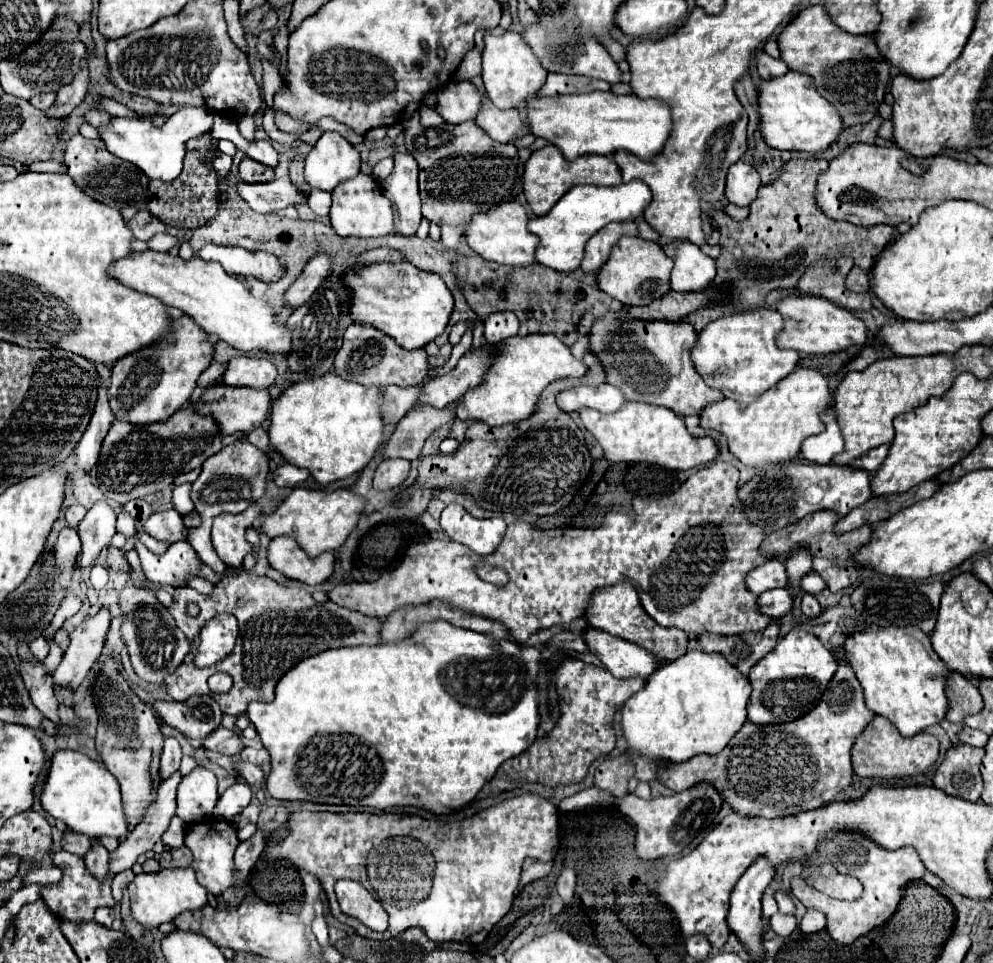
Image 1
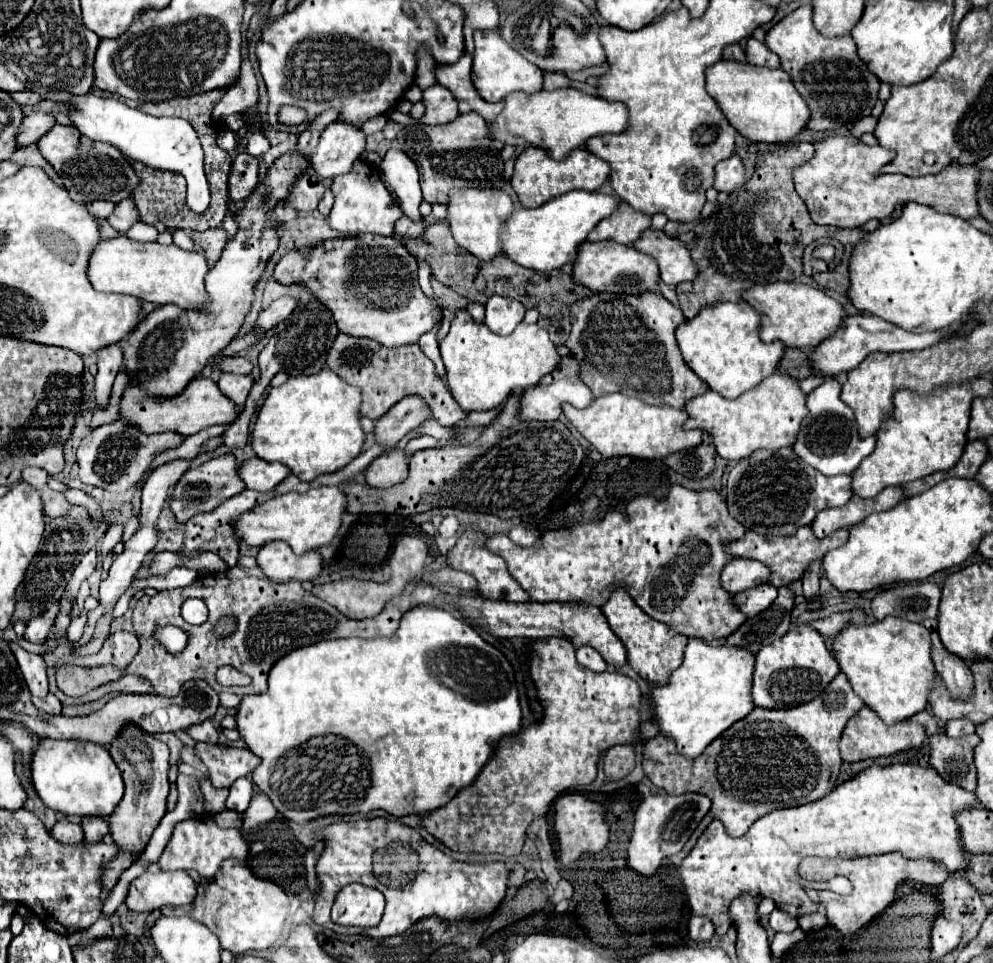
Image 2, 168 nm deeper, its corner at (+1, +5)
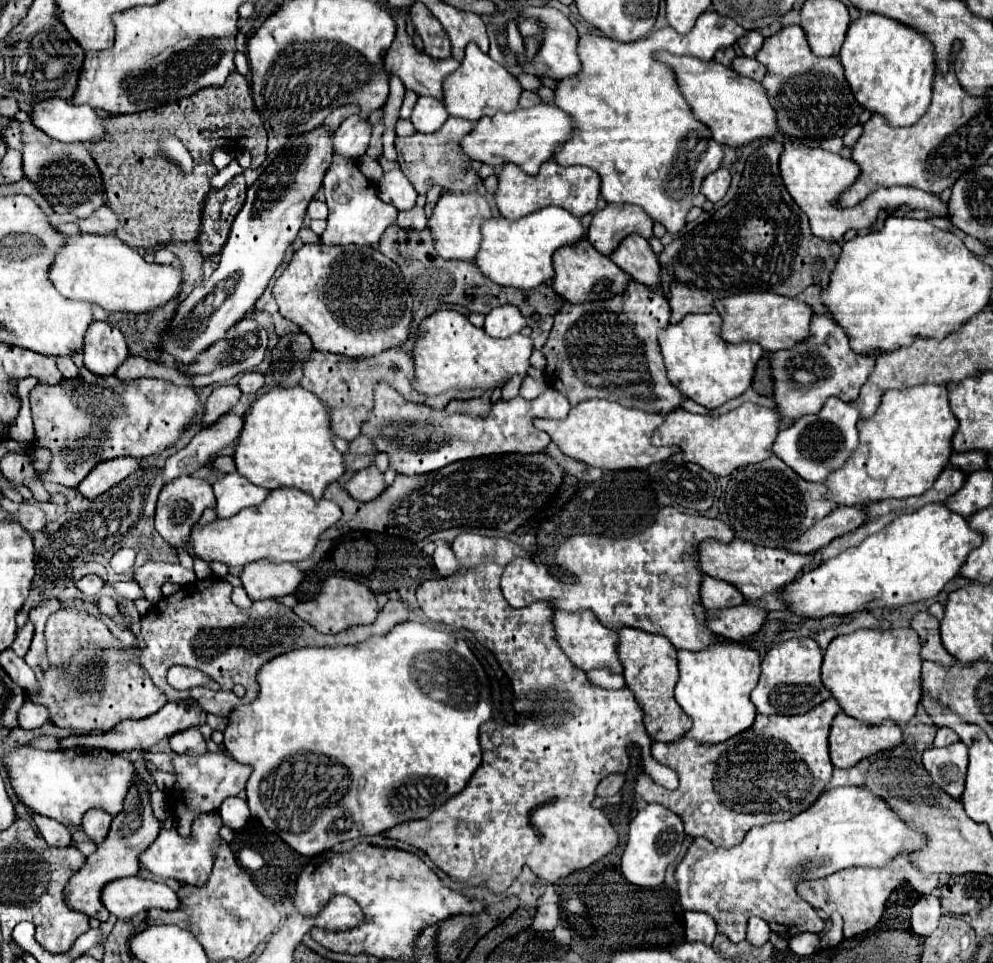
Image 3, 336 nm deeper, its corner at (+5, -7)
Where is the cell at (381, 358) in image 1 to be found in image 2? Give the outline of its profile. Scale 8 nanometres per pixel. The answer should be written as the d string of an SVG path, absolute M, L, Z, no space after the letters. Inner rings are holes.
M339 333L327 353L327 367L331 371L335 371L341 379L345 379L349 385L355 385L361 389L359 413L363 417L379 419L397 401L401 401L403 397L409 397L409 395L419 395L421 399L425 399L433 413L433 419L437 419L443 427L455 425L457 421L461 421L469 415L469 411L461 409L459 403L451 397L445 383L437 379L433 361L419 349L417 343L385 347L371 339L347 337L345 333Z

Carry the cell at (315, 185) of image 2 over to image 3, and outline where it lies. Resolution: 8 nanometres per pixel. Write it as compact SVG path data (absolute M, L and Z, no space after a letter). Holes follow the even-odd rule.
M315 197L307 207L307 215L311 219L325 219L327 217L327 205Z

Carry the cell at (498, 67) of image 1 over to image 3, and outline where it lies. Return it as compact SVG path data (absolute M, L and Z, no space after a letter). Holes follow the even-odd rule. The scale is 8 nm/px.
M467 45L465 59L459 71L447 77L447 81L443 83L443 89L445 89L443 103L447 111L455 117L463 117L469 121L479 121L485 115L493 117L497 111L505 111L505 113L515 111L519 107L519 97L523 93L523 87L517 81L517 77L513 77L503 65L493 61L477 45Z

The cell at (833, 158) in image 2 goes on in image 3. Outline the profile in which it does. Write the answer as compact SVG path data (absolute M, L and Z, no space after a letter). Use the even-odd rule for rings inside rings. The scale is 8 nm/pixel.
M785 143L785 151L779 161L783 183L793 197L793 201L805 211L809 217L809 225L813 235L825 241L841 241L847 229L867 231L875 225L879 211L883 209L897 209L907 205L913 211L925 211L929 217L949 217L949 201L941 201L939 195L919 191L915 187L887 187L877 189L871 193L861 205L857 207L839 207L839 197L857 181L859 177L859 165L853 163L853 159L845 159L841 155L835 155L825 149L811 149L801 143Z

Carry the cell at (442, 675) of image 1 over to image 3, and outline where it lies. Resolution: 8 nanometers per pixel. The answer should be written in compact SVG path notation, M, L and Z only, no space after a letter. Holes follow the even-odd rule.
M403 621L395 625L383 637L371 637L359 645L347 647L327 647L327 649L293 649L291 653L283 653L275 657L269 665L263 665L257 673L259 681L259 697L243 707L237 707L229 715L229 725L225 729L225 749L229 755L253 767L253 773L247 781L247 803L251 815L263 823L269 831L279 833L279 837L297 853L305 857L319 855L331 849L337 843L347 839L355 839L359 835L377 835L385 833L387 829L415 819L429 817L435 809L447 803L453 795L457 795L475 769L481 765L481 745L479 745L479 727L487 721L493 721L493 699L491 699L491 685L483 665L477 661L473 651L467 643L447 631L439 631L435 627L417 623L417 621Z

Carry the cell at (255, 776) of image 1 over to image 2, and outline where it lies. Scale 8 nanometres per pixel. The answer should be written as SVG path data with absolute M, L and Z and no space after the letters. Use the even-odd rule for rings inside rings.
M197 743L195 755L205 763L209 781L215 789L231 787L235 779L249 775L259 765L259 757L255 753L239 747Z

